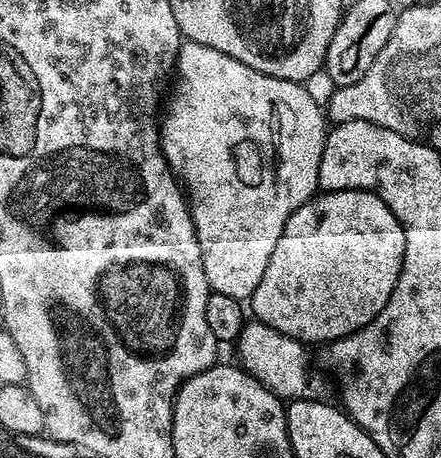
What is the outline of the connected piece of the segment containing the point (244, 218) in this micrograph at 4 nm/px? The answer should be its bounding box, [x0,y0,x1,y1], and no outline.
[159,40,329,302]

